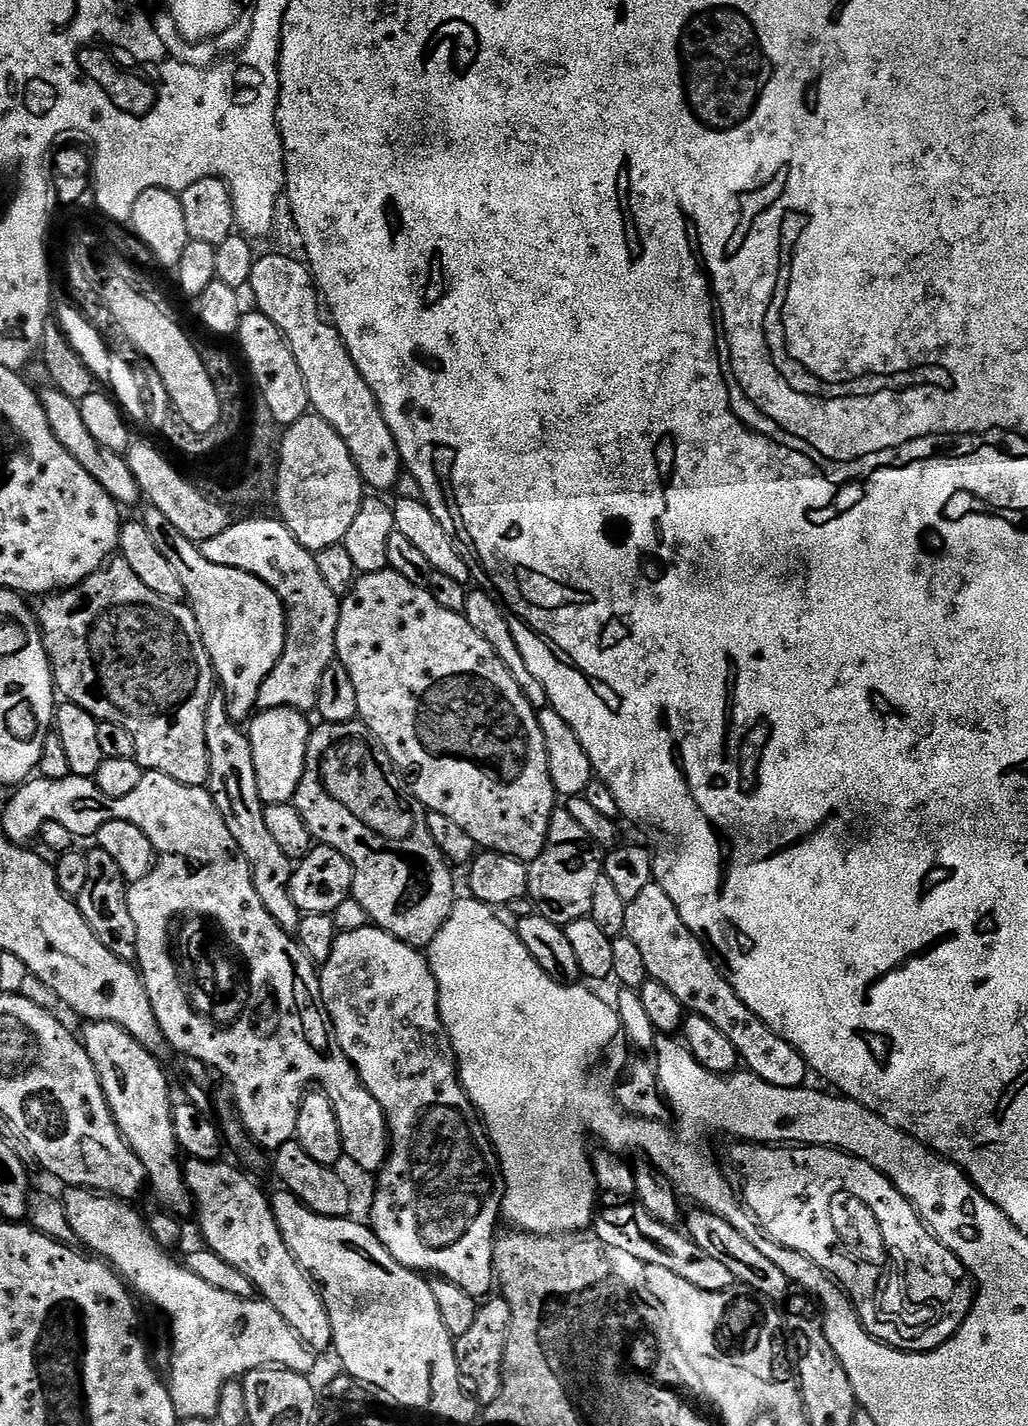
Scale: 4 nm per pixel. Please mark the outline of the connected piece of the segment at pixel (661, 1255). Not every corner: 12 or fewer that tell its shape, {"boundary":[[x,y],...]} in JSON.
{"boundary":[[645,1208],[603,1209],[605,1249],[662,1266],[698,1290],[737,1283],[722,1262]]}

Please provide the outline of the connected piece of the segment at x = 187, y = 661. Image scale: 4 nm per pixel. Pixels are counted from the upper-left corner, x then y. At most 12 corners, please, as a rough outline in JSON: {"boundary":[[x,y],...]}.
{"boundary":[[123,558],[39,601],[59,695],[207,785],[210,654]]}

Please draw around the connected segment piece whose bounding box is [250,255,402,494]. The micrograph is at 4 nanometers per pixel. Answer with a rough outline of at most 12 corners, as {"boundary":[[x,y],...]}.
{"boundary":[[261,255],[255,307],[365,485],[402,475],[394,434],[307,263]]}

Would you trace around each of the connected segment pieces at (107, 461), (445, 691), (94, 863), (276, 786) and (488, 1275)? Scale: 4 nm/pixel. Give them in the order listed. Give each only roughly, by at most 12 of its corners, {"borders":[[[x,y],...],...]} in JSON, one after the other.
{"borders":[[[39,393],[66,454],[117,504],[141,503],[127,459],[94,442],[79,403]],[[391,570],[340,601],[359,719],[428,812],[525,862],[537,709]],[[99,846],[78,898],[82,918],[110,954],[135,961],[130,885]],[[266,708],[246,731],[265,806],[295,801],[309,717]],[[369,926],[319,969],[390,1151],[372,1231],[487,1297],[504,1174],[427,955]]]}

